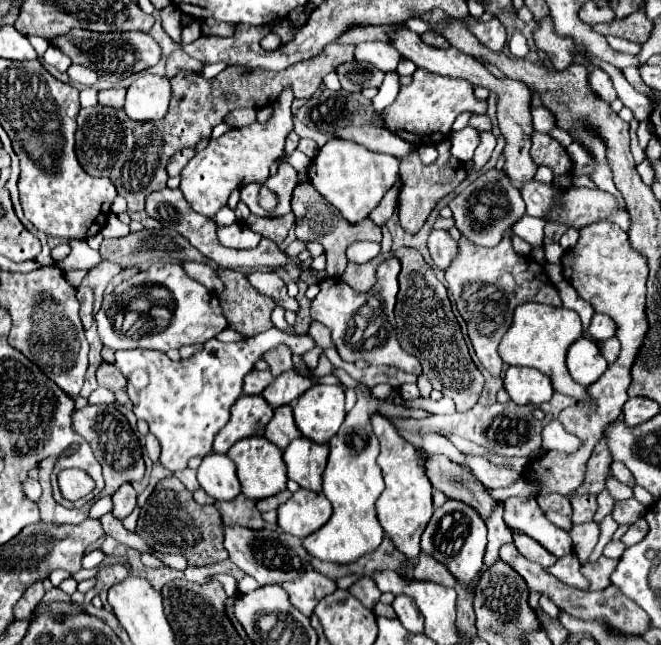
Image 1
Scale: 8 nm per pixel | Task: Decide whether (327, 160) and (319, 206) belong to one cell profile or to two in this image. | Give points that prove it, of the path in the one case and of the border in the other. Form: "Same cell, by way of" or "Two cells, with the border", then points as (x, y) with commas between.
Two cells, with the border (308, 180), (331, 205), (337, 207), (347, 221), (358, 223), (363, 221), (363, 219), (369, 218)

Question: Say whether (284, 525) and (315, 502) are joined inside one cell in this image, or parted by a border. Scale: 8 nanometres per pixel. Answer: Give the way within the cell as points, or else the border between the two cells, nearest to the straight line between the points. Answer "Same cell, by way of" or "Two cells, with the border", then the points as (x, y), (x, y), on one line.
Same cell, by way of (297, 512)

